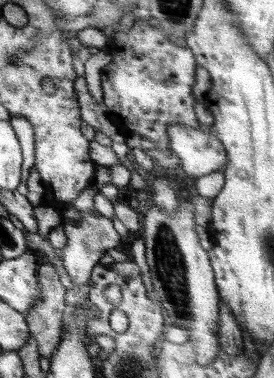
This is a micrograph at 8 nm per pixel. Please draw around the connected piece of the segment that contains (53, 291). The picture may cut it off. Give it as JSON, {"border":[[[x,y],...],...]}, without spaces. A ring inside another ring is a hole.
{"border":[[[53,263],[39,268],[39,289],[43,298],[35,302],[35,308],[27,316],[42,356],[51,360],[63,340],[67,311],[67,287],[61,283],[61,275]]]}

